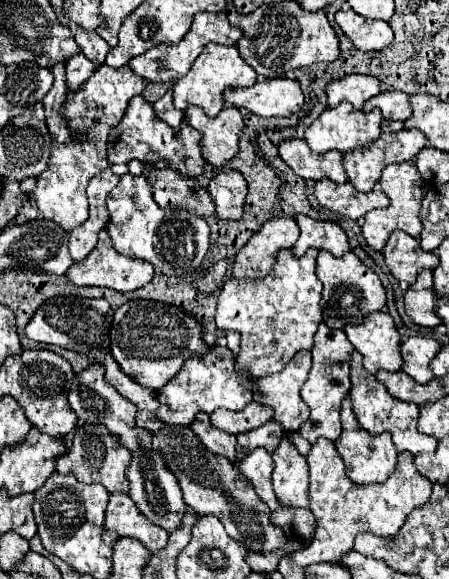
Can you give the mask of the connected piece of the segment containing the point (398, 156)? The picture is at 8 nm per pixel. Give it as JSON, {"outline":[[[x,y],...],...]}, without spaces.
{"outline":[[[409,129],[409,131],[399,131],[399,133],[383,133],[375,143],[371,143],[369,147],[361,147],[361,149],[353,149],[347,151],[343,155],[343,163],[345,163],[345,171],[349,177],[349,183],[363,193],[369,193],[375,189],[375,185],[379,183],[381,171],[391,165],[391,163],[405,163],[411,161],[413,157],[417,157],[417,153],[427,147],[425,135],[417,129]]]}

